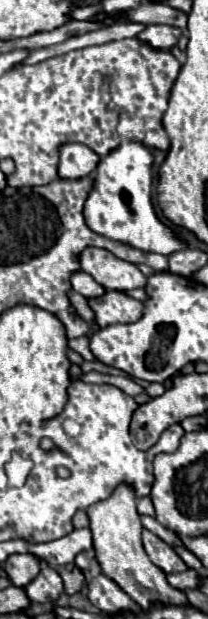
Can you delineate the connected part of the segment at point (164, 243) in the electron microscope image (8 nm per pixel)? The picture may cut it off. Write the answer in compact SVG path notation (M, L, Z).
M125 141L125 145L119 145L117 149L101 157L95 171L93 191L85 203L85 221L95 233L105 235L113 241L127 243L141 251L171 255L185 249L185 243L175 239L173 231L155 217L151 203L151 165L153 155L149 147L137 141Z

